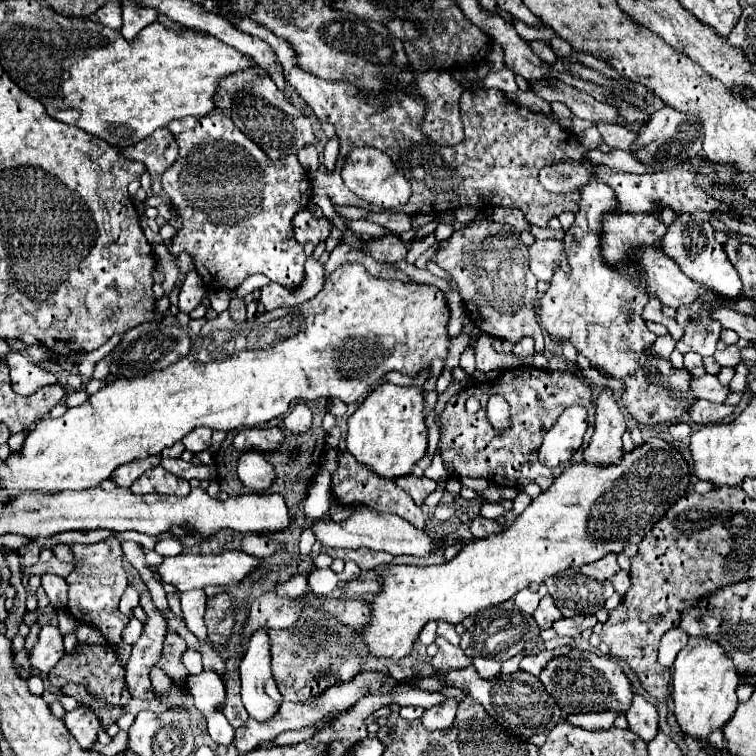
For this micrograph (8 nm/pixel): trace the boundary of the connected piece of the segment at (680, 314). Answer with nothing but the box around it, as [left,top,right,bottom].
[675,300,723,356]

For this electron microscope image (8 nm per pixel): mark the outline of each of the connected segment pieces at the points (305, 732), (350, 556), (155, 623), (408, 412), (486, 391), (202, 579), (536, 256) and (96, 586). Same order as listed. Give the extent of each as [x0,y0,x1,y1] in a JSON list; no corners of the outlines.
[[273,720,329,746],[321,547,393,570],[125,588,167,700],[347,384,427,478],[440,366,595,492],[157,550,259,592],[529,240,571,282],[65,536,129,642]]

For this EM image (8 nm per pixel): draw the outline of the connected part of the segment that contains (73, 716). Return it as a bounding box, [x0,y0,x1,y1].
[63,706,101,750]

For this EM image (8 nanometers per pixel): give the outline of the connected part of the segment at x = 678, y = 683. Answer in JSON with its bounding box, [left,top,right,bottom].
[671,638,739,740]

